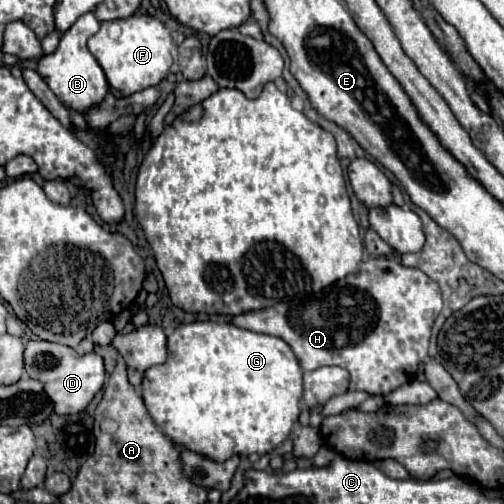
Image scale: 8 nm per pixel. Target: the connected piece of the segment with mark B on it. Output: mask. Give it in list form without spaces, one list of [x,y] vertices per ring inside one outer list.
[[[91,12],[83,14],[67,32],[61,34],[61,40],[59,40],[57,50],[53,54],[41,56],[39,58],[39,64],[37,64],[37,72],[51,86],[53,94],[65,106],[71,106],[77,112],[85,112],[87,108],[103,102],[105,94],[109,92],[109,84],[107,84],[107,78],[105,78],[101,66],[93,58],[93,54],[87,50],[87,40],[97,30],[99,30],[99,20]]]

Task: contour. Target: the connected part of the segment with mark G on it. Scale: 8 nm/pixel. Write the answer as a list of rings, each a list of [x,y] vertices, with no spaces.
[[[211,320],[195,321],[191,324],[181,324],[175,328],[175,332],[167,338],[167,362],[161,366],[151,366],[145,376],[143,376],[143,402],[147,406],[149,416],[153,418],[153,422],[159,426],[159,430],[163,434],[167,434],[177,446],[183,446],[187,450],[193,450],[197,454],[203,454],[211,460],[227,460],[233,454],[269,454],[271,450],[275,450],[281,442],[285,442],[295,426],[295,422],[299,420],[299,402],[303,398],[303,370],[299,360],[295,360],[295,354],[291,352],[291,346],[285,340],[279,340],[277,336],[269,336],[269,334],[257,334],[245,328],[239,328],[231,322],[215,322]]]

